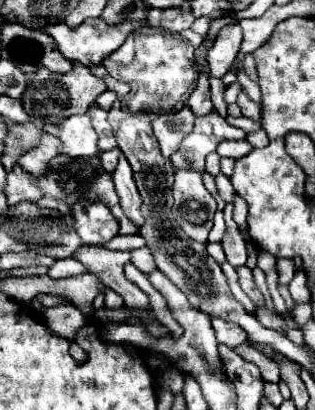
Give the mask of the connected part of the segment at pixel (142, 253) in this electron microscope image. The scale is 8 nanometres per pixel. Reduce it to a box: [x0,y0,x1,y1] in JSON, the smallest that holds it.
[131,247,153,273]

